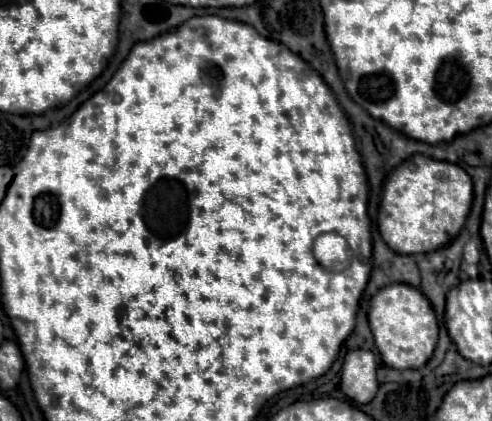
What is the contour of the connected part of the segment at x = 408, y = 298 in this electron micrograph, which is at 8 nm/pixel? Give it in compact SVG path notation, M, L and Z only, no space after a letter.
M389 284L371 298L369 326L385 366L395 370L423 368L437 346L437 320L425 294L409 284Z

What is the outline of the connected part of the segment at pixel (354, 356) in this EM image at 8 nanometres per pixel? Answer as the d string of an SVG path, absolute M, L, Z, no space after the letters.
M351 350L345 354L341 370L341 390L357 404L367 404L377 394L377 360L369 350Z

